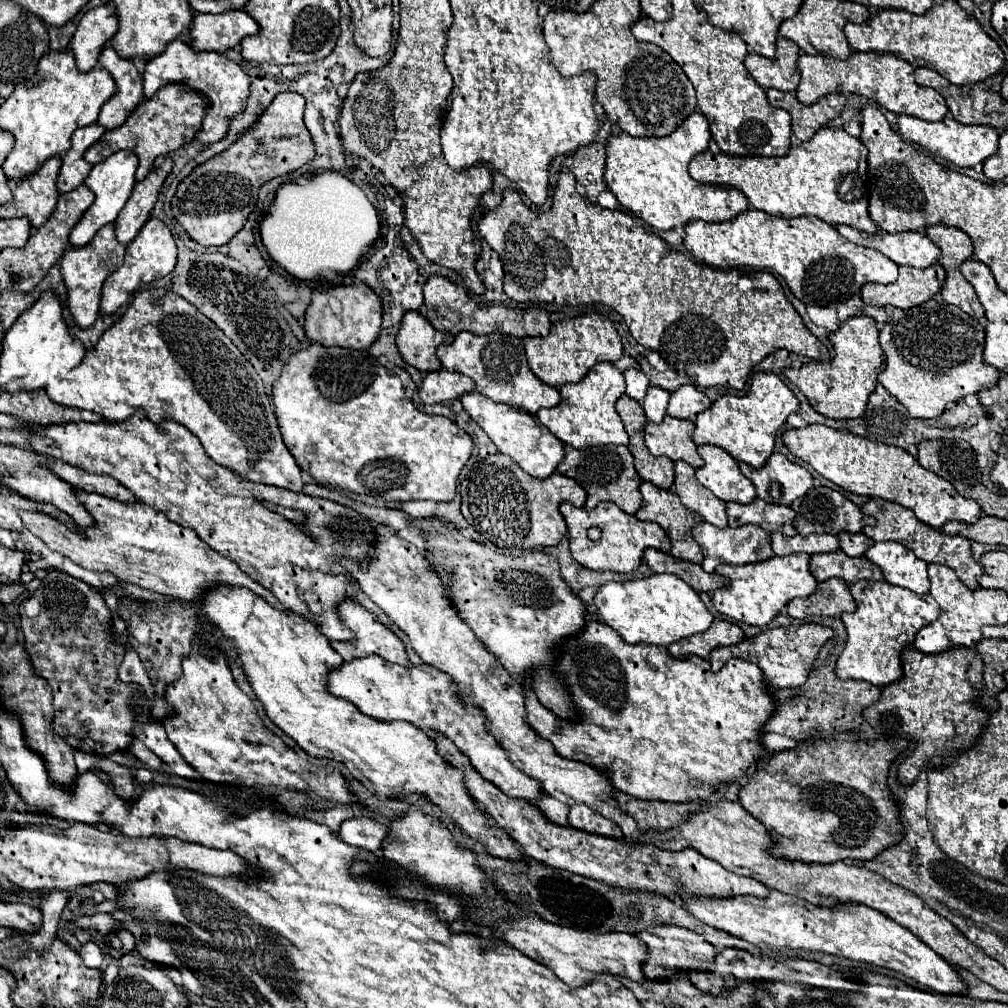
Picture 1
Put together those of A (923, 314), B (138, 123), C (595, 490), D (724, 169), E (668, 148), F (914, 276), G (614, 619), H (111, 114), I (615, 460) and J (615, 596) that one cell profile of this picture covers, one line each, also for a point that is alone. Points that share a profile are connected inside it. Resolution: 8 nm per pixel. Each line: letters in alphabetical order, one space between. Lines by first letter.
A
B
C I
D
E
F
G J
H

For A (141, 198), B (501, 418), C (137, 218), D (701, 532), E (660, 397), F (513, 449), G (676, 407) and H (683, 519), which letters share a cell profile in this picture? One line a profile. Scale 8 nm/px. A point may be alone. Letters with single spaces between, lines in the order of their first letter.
A C
B F
D
E
G
H

